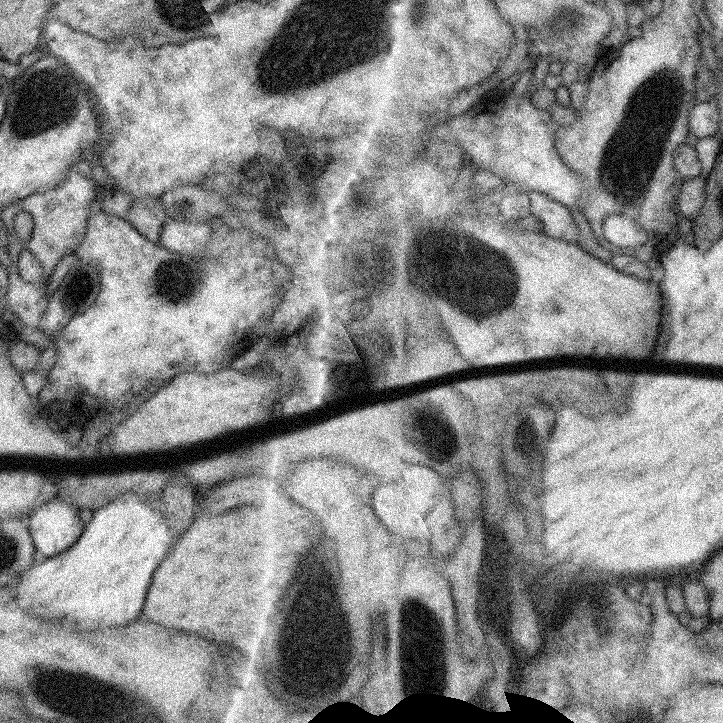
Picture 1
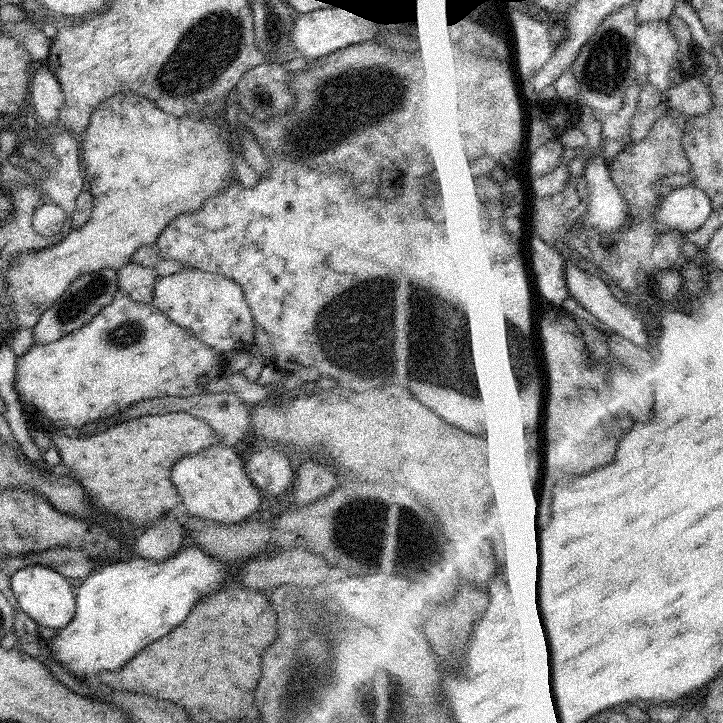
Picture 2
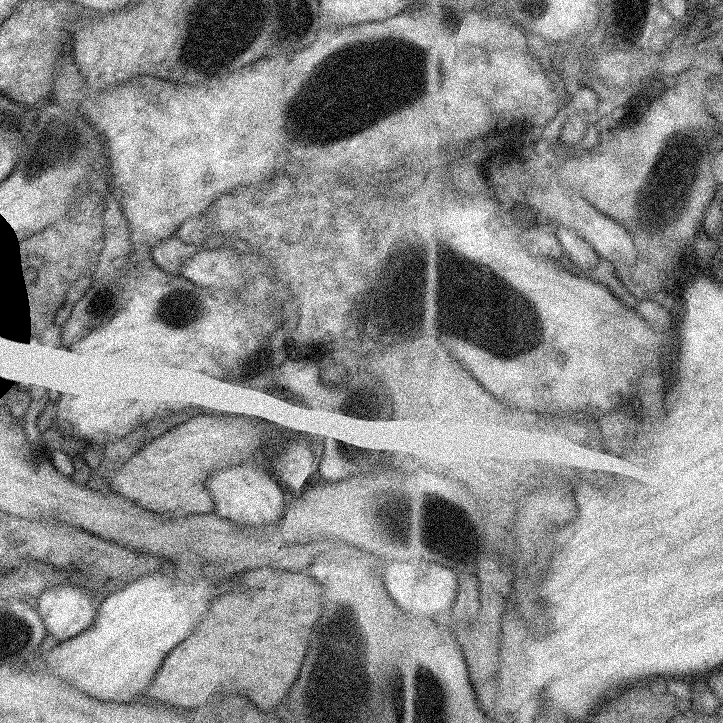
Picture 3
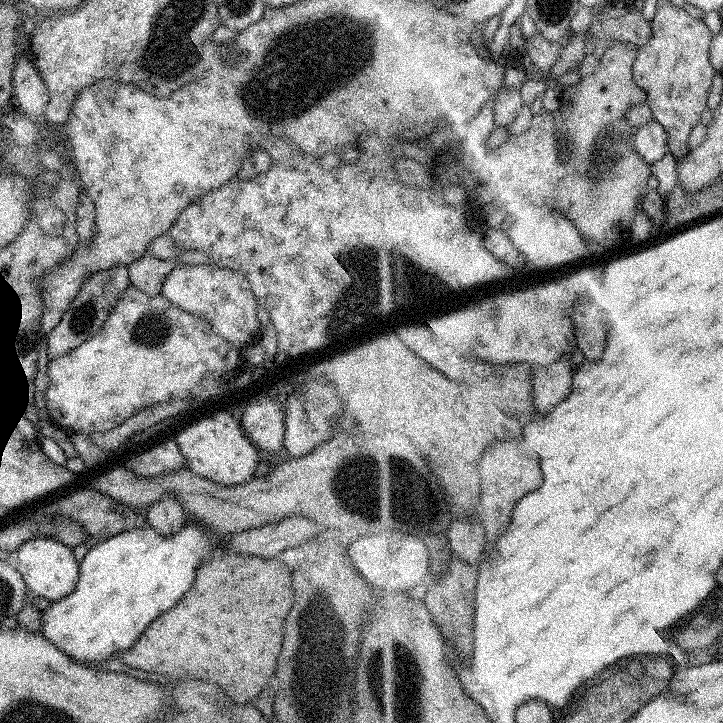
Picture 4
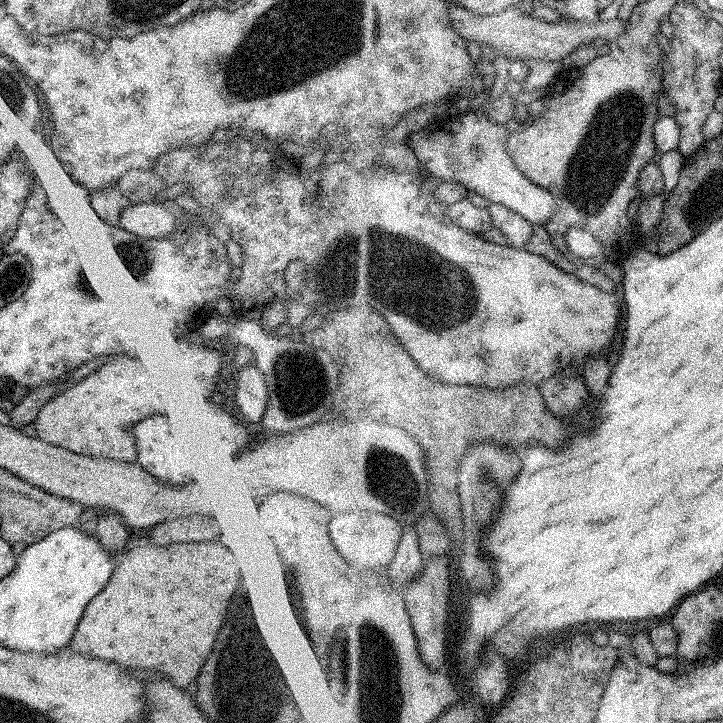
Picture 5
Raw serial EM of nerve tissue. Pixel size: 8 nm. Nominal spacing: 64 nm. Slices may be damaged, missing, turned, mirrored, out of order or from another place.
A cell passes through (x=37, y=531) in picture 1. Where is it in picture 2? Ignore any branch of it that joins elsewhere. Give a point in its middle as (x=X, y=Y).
(x=46, y=598)

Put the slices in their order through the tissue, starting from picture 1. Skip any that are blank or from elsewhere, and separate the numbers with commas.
1, 5, 3, 4, 2

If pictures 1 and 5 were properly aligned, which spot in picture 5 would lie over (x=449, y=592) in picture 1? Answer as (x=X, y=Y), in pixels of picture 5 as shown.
(x=406, y=619)

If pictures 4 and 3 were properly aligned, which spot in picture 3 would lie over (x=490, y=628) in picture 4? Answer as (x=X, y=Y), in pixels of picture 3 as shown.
(x=514, y=651)

